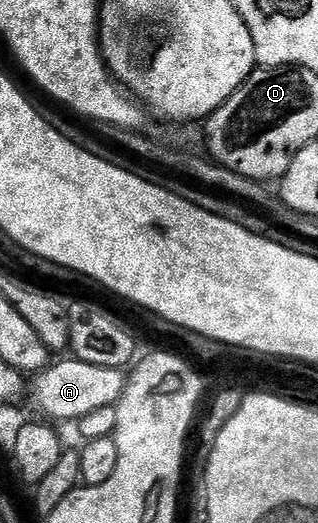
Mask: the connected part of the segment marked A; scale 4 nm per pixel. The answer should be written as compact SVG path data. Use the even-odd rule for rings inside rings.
M69 357L67 361L47 366L34 376L33 401L49 417L50 420L79 420L98 407L115 405L126 385L126 376L120 369L97 367Z

